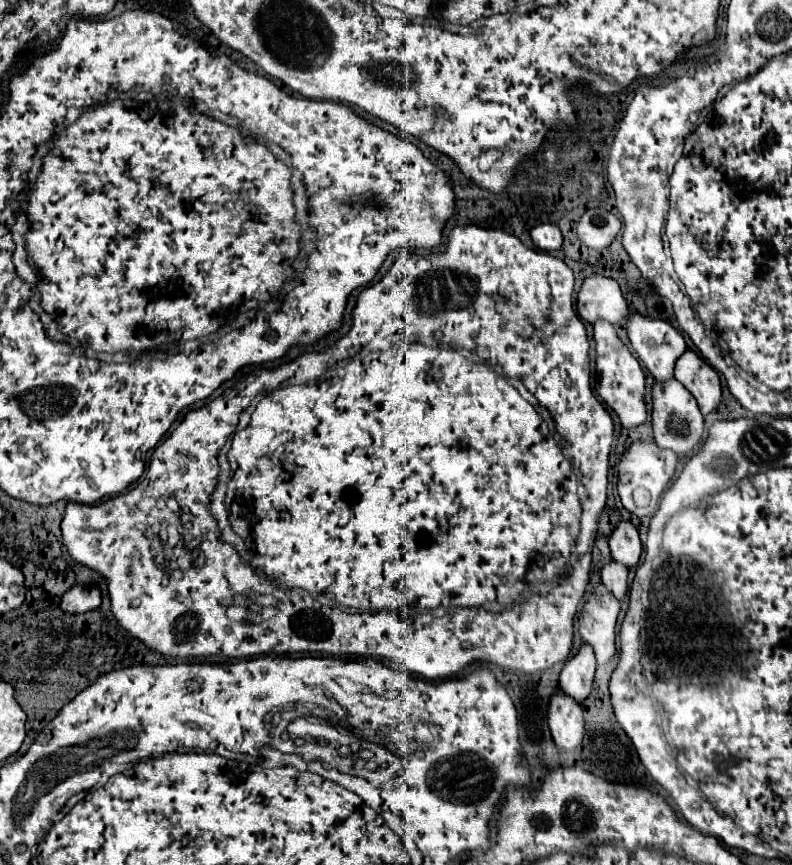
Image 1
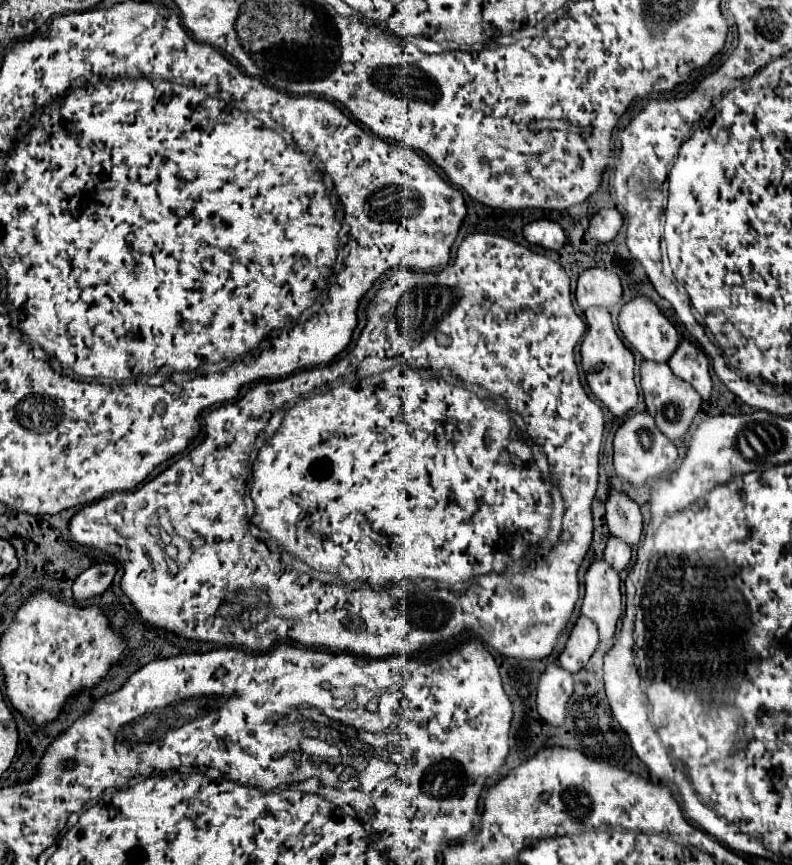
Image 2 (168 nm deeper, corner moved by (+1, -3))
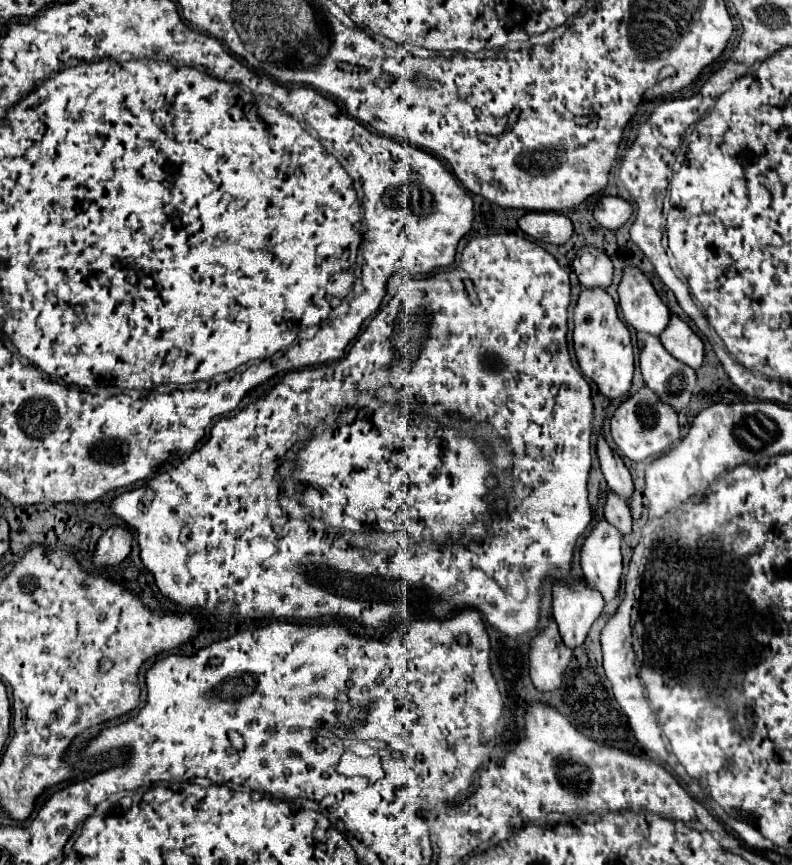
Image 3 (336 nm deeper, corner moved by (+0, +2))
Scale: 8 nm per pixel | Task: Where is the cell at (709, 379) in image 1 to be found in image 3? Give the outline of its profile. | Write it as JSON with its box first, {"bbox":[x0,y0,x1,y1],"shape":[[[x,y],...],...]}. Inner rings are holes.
{"bbox":[660,314,704,370],"shape":[[[670,314],[668,328],[660,334],[664,348],[678,358],[680,362],[688,364],[690,368],[698,370],[704,360],[704,344],[700,336],[676,314]]]}

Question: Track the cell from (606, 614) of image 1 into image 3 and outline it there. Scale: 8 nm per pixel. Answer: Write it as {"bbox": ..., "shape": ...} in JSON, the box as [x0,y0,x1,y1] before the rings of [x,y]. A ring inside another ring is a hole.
{"bbox":[582,520,622,600],"shape":[[[608,520],[594,524],[592,532],[582,544],[582,570],[590,586],[602,592],[604,600],[612,600],[620,586],[622,576],[622,554],[620,554],[620,532],[612,528]]]}

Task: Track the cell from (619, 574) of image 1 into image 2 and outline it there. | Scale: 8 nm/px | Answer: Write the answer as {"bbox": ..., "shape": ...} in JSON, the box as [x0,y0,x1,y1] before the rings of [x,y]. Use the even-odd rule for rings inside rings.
{"bbox":[605,537,631,573],"shape":[[[611,537],[609,543],[607,543],[607,549],[605,549],[605,561],[607,561],[617,573],[621,573],[621,571],[627,567],[629,559],[631,559],[631,549],[629,549],[625,543],[621,543],[619,539]]]}

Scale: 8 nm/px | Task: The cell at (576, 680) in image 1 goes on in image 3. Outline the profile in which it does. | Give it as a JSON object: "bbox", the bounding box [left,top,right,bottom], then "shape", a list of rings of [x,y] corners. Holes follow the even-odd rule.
{"bbox":[552,582,604,648],"shape":[[[554,582],[552,584],[552,612],[560,628],[562,640],[564,644],[568,644],[568,648],[576,648],[584,642],[592,622],[600,616],[602,606],[604,606],[604,600],[600,592],[596,592],[596,588],[588,588],[588,582]]]}

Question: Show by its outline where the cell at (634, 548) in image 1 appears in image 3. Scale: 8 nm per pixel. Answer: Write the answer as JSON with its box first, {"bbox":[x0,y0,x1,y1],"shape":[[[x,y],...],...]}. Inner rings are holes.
{"bbox":[596,434,634,502],"shape":[[[598,434],[598,440],[596,440],[596,454],[598,454],[598,460],[600,460],[602,474],[608,482],[608,488],[614,490],[618,496],[622,496],[628,502],[632,488],[634,488],[630,472],[624,466],[622,458],[608,446],[608,442],[602,434]]]}

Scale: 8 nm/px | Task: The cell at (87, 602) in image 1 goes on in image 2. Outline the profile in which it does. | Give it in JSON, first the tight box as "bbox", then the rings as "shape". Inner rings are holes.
{"bbox":[73,563,117,601],"shape":[[[113,563],[91,565],[87,571],[83,571],[75,579],[75,583],[73,583],[73,599],[75,601],[87,601],[91,597],[101,595],[103,591],[109,589],[115,571],[117,569],[115,569]]]}

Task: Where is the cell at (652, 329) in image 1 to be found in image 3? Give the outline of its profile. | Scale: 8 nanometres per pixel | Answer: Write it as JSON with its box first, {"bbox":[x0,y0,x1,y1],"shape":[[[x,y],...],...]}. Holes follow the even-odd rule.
{"bbox":[618,266,670,336],"shape":[[[626,266],[622,270],[622,280],[618,284],[620,308],[624,322],[636,332],[648,332],[658,336],[670,318],[668,306],[660,300],[650,280],[636,266]]]}

